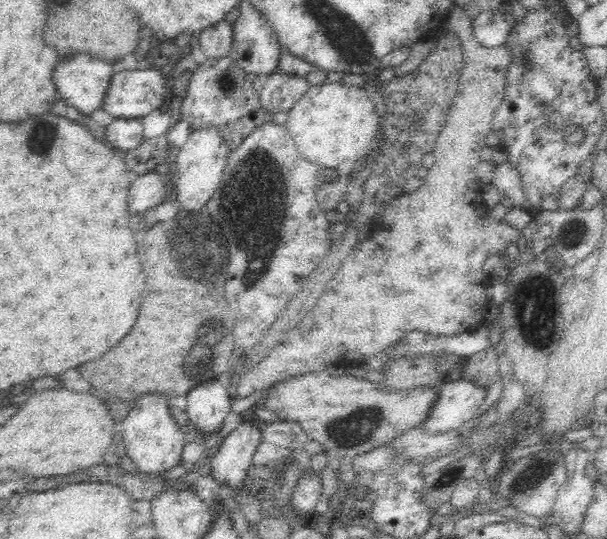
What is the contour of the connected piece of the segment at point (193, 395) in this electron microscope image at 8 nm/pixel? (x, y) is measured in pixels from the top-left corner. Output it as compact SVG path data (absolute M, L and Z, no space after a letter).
M217 378L199 383L186 395L188 421L203 434L217 432L231 411L232 398Z

